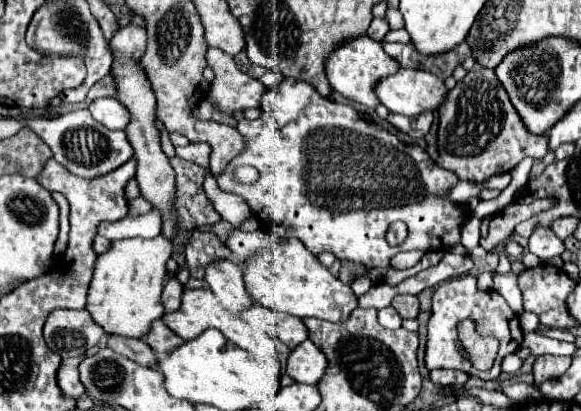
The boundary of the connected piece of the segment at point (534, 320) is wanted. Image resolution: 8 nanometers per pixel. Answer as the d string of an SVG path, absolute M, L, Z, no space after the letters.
M524 311L524 313L520 315L520 327L522 327L524 333L532 333L532 331L536 331L538 325L540 325L540 321L538 321L538 315L536 315L536 313L528 313L528 311Z

